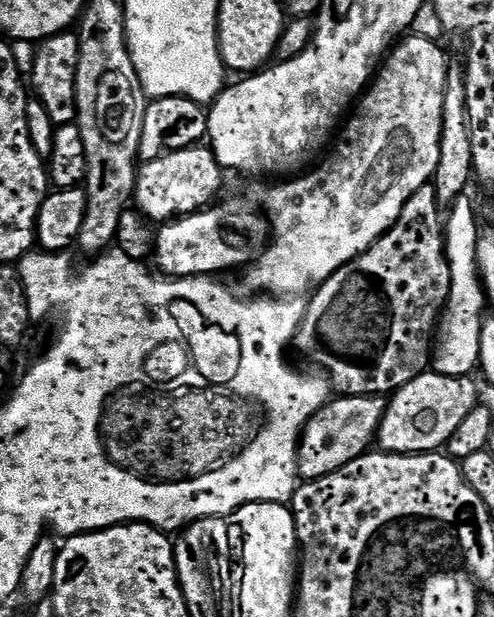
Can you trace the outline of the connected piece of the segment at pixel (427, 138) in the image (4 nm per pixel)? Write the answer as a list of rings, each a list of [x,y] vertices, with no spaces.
[[[415,35],[405,36],[403,40],[401,40],[399,44],[385,56],[376,76],[372,78],[366,92],[359,98],[354,112],[347,118],[346,124],[343,126],[342,132],[339,134],[339,137],[341,136],[340,142],[338,142],[339,137],[335,142],[335,145],[337,144],[336,158],[334,158],[333,161],[326,162],[321,169],[313,168],[311,171],[305,172],[303,175],[296,175],[291,179],[284,179],[279,183],[273,184],[276,186],[265,195],[265,210],[263,209],[263,212],[266,214],[266,220],[270,226],[270,244],[255,261],[251,262],[250,268],[247,270],[247,272],[249,271],[248,281],[254,288],[256,288],[256,291],[263,291],[268,295],[307,294],[313,287],[321,285],[327,277],[334,275],[346,263],[350,263],[354,260],[359,253],[365,253],[385,231],[397,224],[400,217],[404,214],[406,203],[410,203],[412,196],[415,195],[423,185],[429,184],[429,182],[435,178],[438,159],[440,158],[442,103],[444,102],[446,75],[448,74],[448,67],[450,64],[449,58],[444,58],[444,53],[439,47],[440,45],[437,44],[437,42],[431,41],[428,38],[422,38]]]

